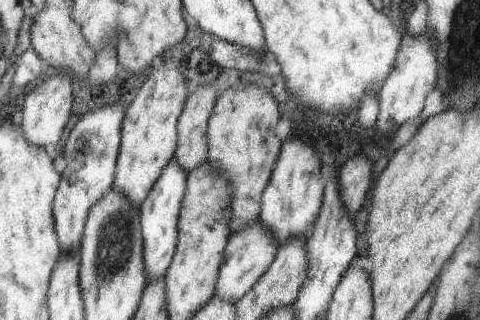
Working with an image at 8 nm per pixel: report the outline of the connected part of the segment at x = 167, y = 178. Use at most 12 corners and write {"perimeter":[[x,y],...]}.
{"perimeter":[[171,157],[142,205],[147,269],[175,255],[187,169]]}

